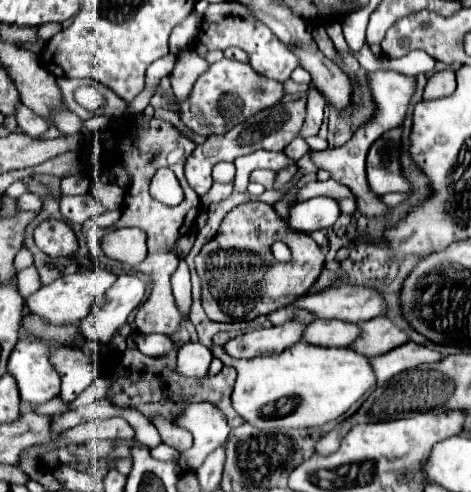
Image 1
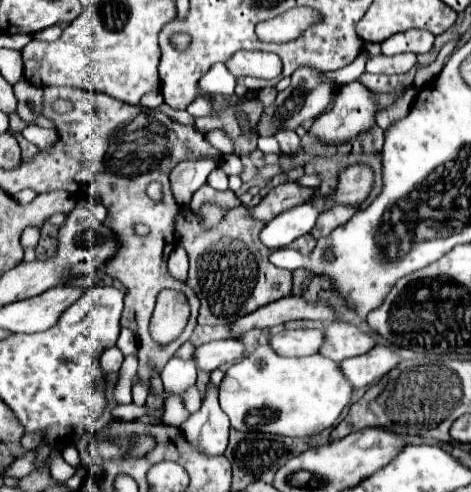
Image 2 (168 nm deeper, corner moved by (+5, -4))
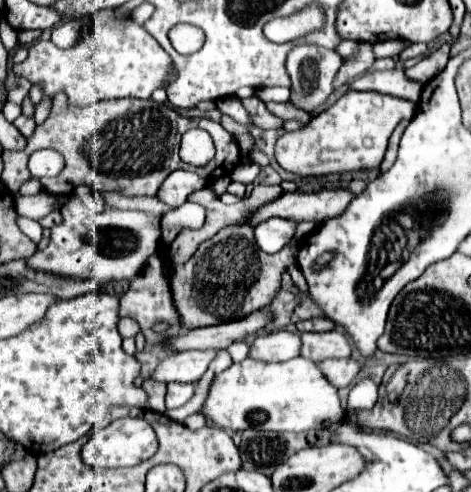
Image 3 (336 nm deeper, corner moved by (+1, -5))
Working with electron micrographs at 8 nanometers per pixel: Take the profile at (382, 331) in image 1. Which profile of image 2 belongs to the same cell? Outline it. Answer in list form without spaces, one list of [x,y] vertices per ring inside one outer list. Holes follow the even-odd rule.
[[[330,322],[324,330],[324,344],[320,346],[318,354],[342,362],[346,358],[366,354],[372,348],[374,340],[360,332],[356,326],[346,322]]]

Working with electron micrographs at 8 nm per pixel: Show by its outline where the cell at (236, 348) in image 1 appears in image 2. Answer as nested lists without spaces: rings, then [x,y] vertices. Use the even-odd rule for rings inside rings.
[[[214,340],[208,344],[202,344],[194,350],[192,360],[196,364],[196,368],[204,370],[204,372],[212,372],[224,364],[232,364],[236,360],[240,360],[244,352],[244,344],[240,340]]]

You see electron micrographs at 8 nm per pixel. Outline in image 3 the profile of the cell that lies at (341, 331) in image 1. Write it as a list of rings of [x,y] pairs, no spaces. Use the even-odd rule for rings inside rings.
[[[274,331],[262,337],[256,337],[250,347],[250,357],[260,361],[288,361],[298,357],[302,351],[302,337],[300,333],[292,331]]]

